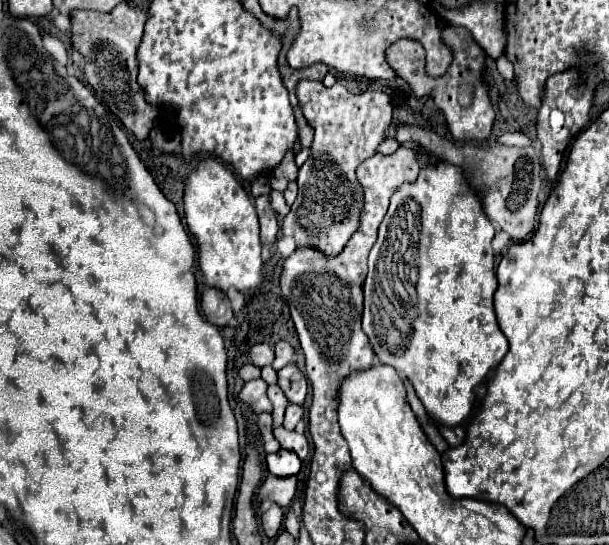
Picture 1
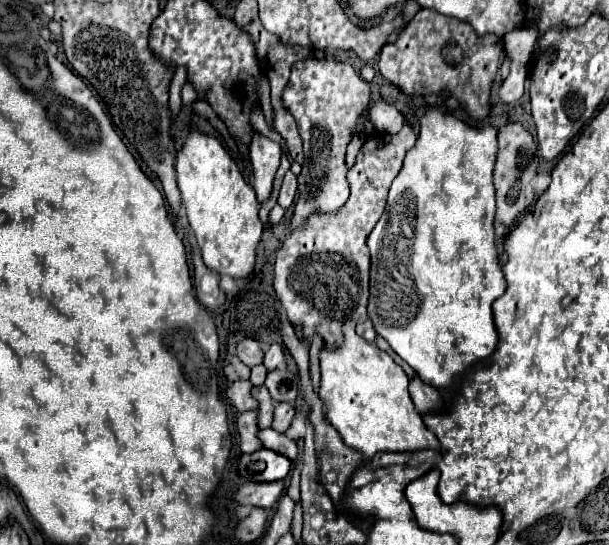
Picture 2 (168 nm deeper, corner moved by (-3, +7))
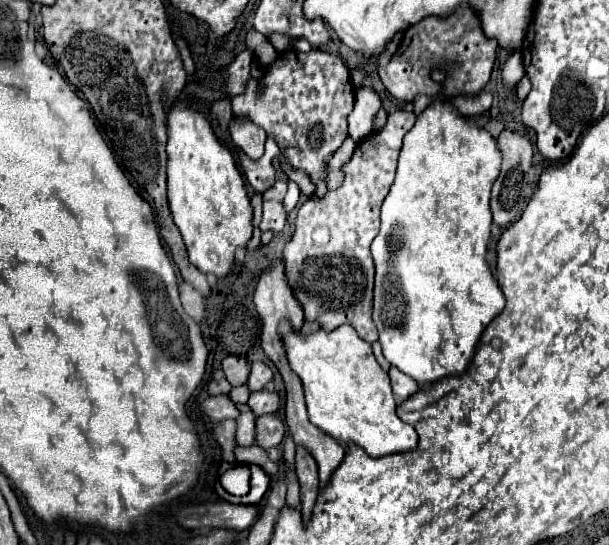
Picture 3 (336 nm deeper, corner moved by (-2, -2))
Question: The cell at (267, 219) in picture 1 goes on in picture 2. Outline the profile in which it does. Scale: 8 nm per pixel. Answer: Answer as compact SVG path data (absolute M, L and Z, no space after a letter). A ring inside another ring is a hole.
M265 135L253 137L249 157L253 163L253 173L255 173L253 187L255 187L259 203L265 203L271 197L273 179L275 179L275 173L279 167L279 155L281 155L279 143L267 139Z

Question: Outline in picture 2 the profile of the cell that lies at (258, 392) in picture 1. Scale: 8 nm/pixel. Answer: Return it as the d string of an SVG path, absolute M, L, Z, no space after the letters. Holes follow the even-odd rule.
M233 381L229 387L227 387L227 393L225 393L233 405L239 409L239 411L251 411L251 409L257 409L257 401L253 401L251 397L251 383L249 381Z

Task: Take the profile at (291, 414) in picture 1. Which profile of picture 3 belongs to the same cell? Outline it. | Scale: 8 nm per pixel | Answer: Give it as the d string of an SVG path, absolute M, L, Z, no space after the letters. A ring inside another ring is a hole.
M266 414L256 418L256 442L254 442L256 446L270 450L284 440L284 434L286 434L284 422L278 416Z

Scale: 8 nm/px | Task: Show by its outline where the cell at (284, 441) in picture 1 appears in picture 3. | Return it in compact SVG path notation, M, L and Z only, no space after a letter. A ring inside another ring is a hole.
M248 446L248 448L236 448L236 462L250 466L250 464L258 464L270 478L276 476L278 472L278 464L268 460L266 450L262 450L260 446Z

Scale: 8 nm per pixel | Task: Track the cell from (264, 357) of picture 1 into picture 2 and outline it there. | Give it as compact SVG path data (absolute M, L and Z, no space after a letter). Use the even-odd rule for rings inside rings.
M243 339L239 345L237 345L237 355L239 359L249 365L249 367L255 367L255 365L261 365L263 363L263 351L261 351L261 345L259 341L255 339Z

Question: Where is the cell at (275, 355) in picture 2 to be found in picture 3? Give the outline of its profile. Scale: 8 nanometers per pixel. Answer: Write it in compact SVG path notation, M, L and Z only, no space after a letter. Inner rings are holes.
M252 362L252 366L250 366L250 376L248 376L248 382L246 382L248 390L250 390L250 392L258 392L258 390L262 390L270 380L272 380L272 370L270 370L264 362Z

